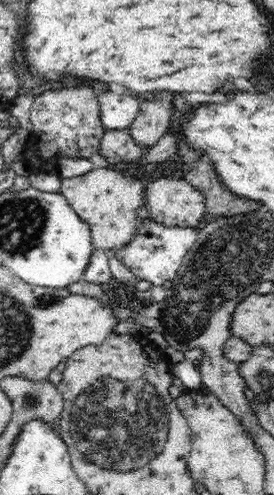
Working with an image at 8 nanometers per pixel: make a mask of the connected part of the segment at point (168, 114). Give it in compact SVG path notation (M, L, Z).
M160 93L143 98L137 118L128 129L132 142L139 148L151 148L168 132L175 107L175 101L163 98Z

